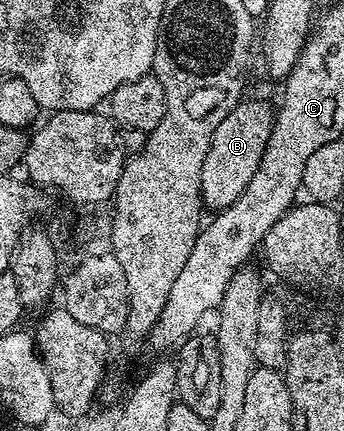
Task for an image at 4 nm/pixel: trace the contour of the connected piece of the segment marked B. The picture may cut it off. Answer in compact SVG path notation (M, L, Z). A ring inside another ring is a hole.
M240 100L217 124L217 132L213 132L213 140L209 144L209 152L205 152L205 160L201 164L201 182L199 196L204 207L211 212L218 212L237 200L241 192L253 180L253 172L257 172L257 164L261 164L261 156L265 152L265 144L269 144L269 132L273 121L273 110L263 102L247 102Z

